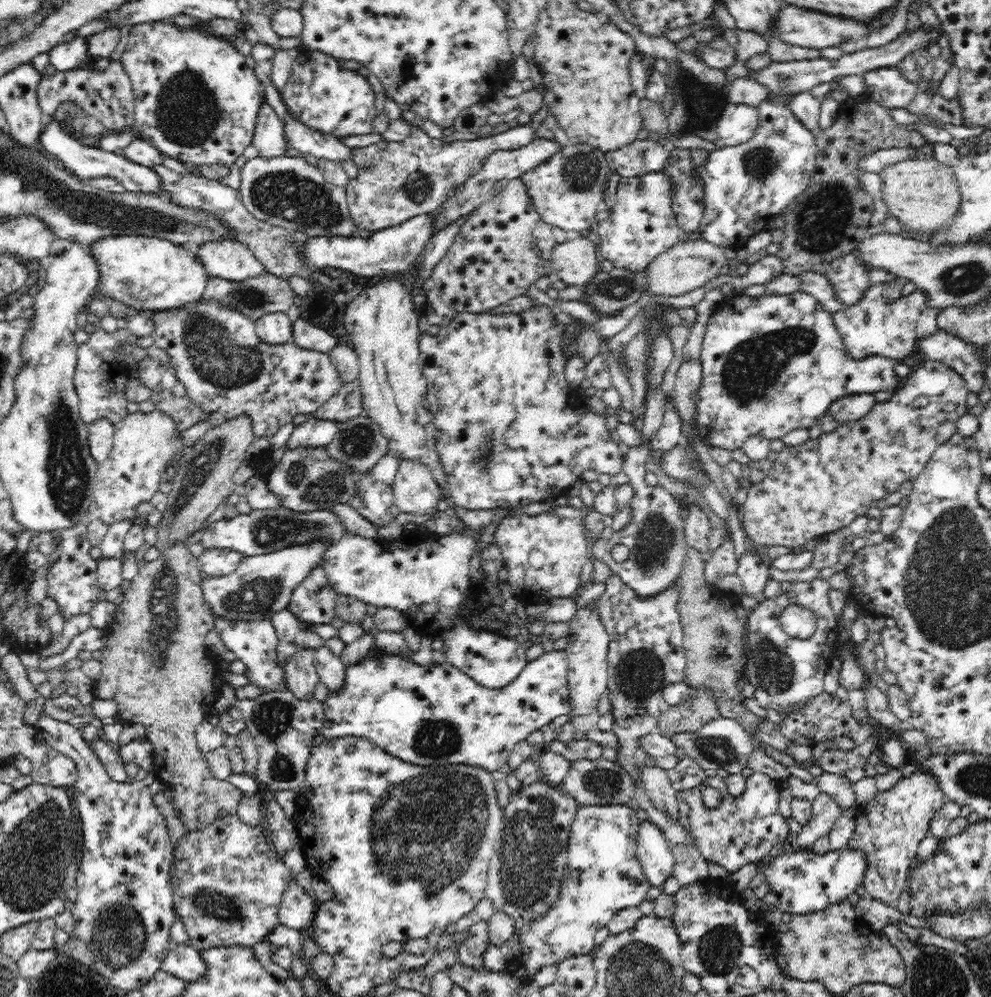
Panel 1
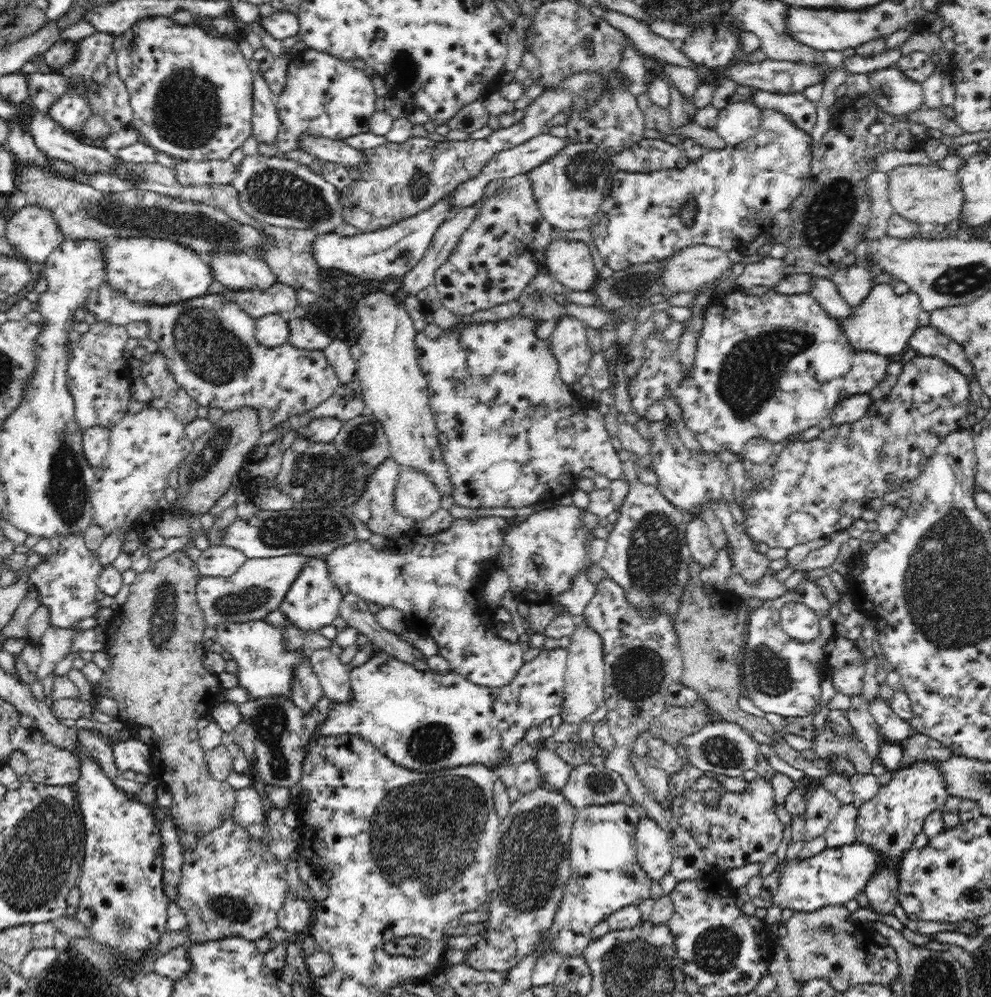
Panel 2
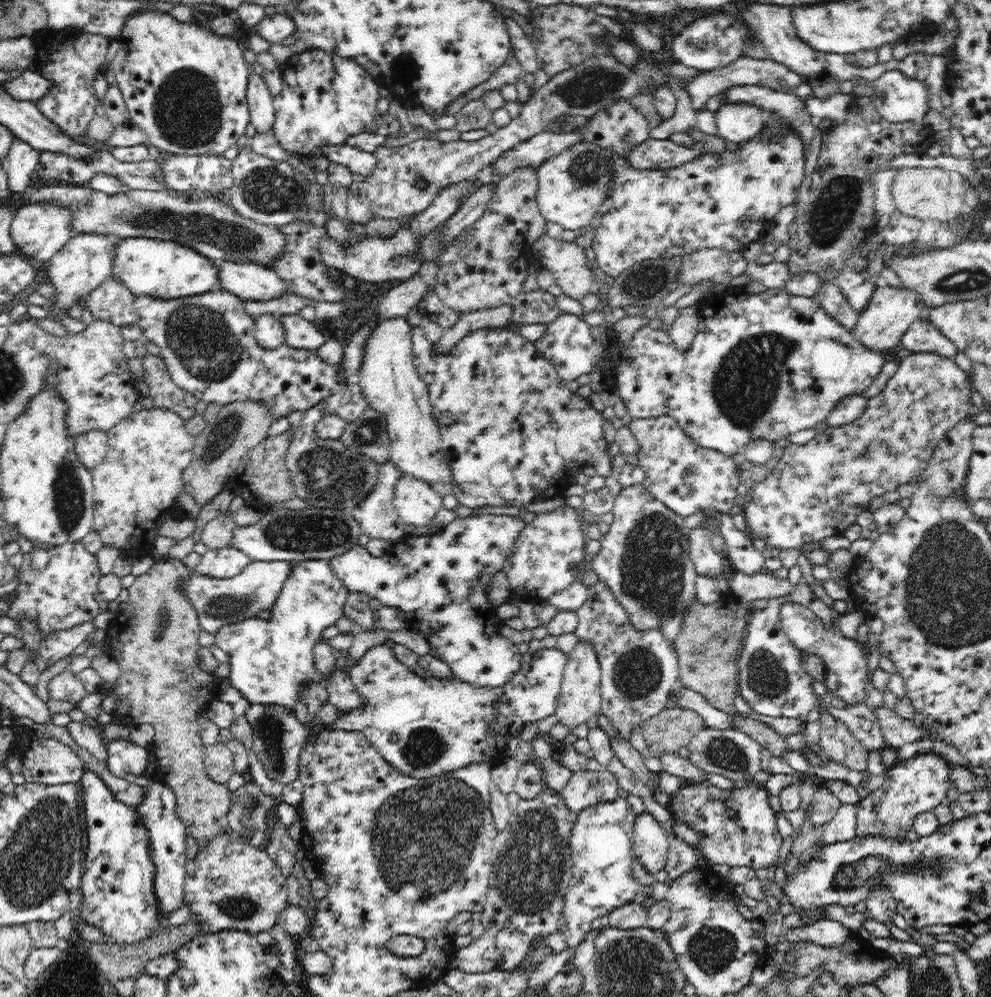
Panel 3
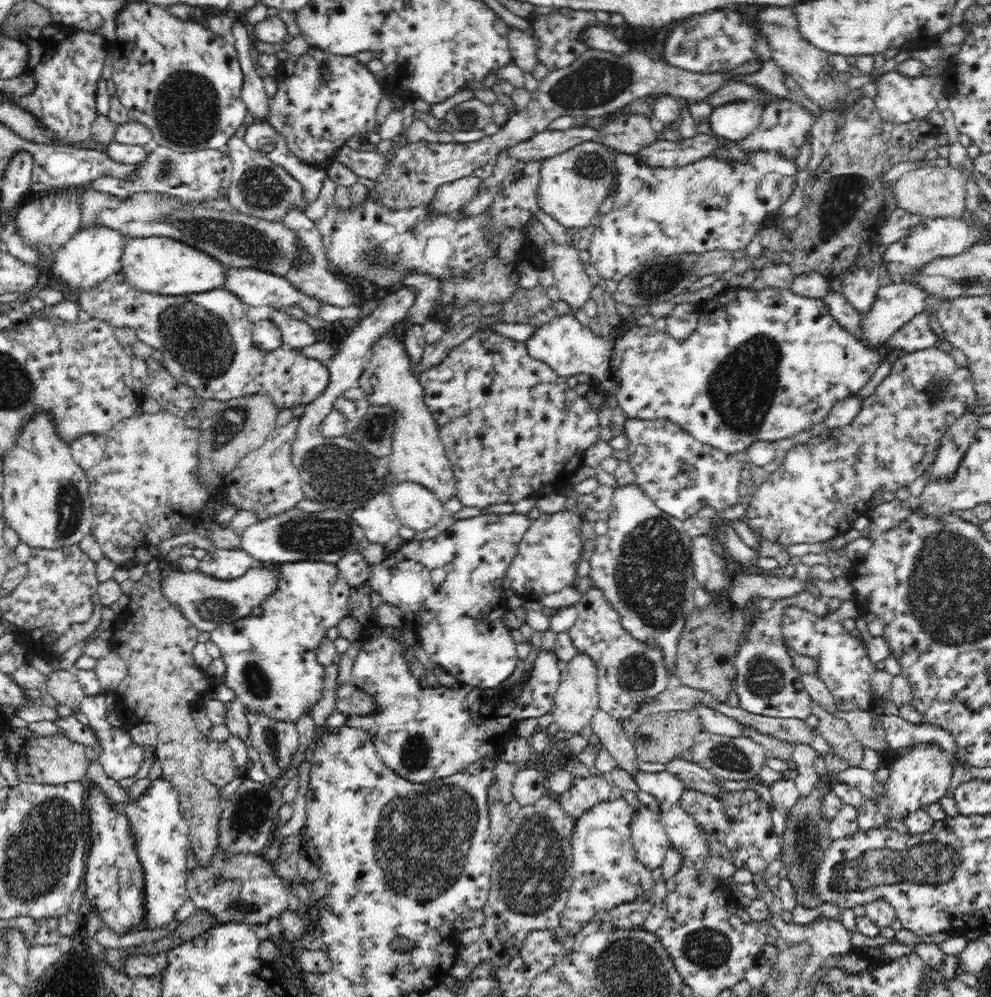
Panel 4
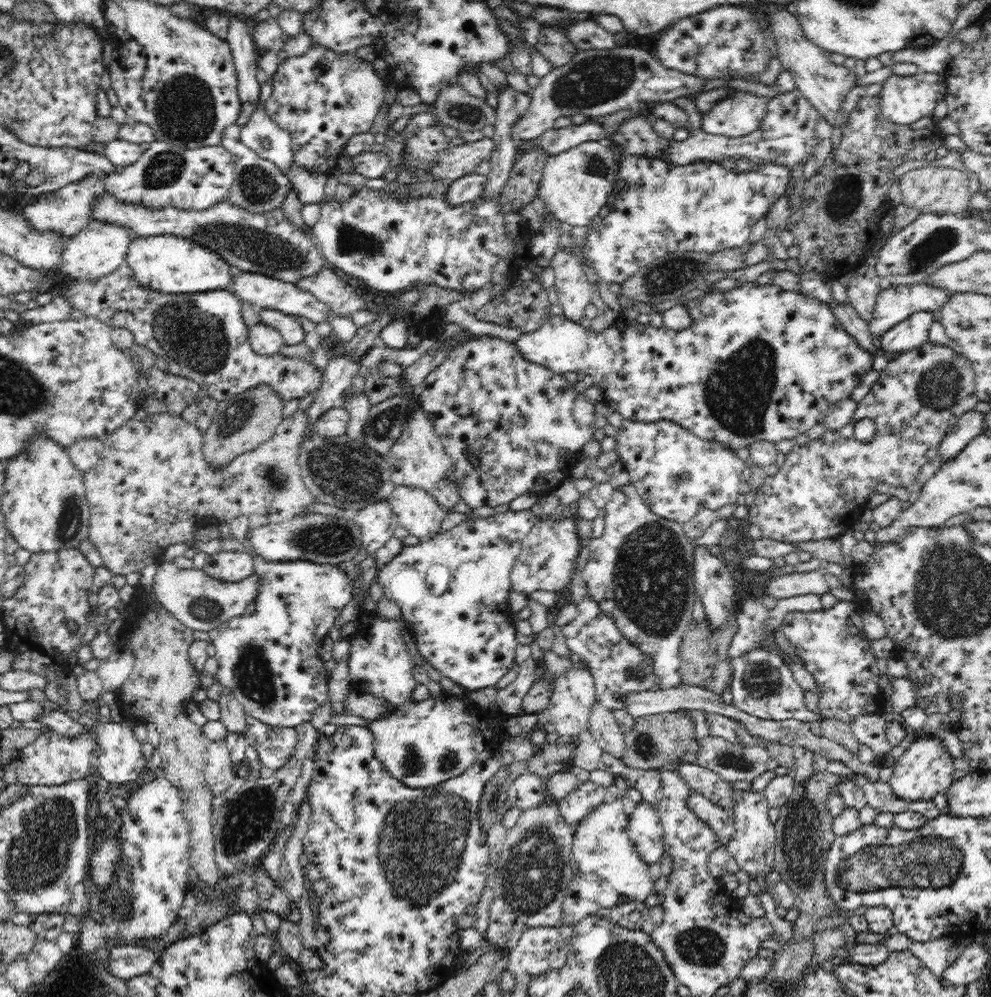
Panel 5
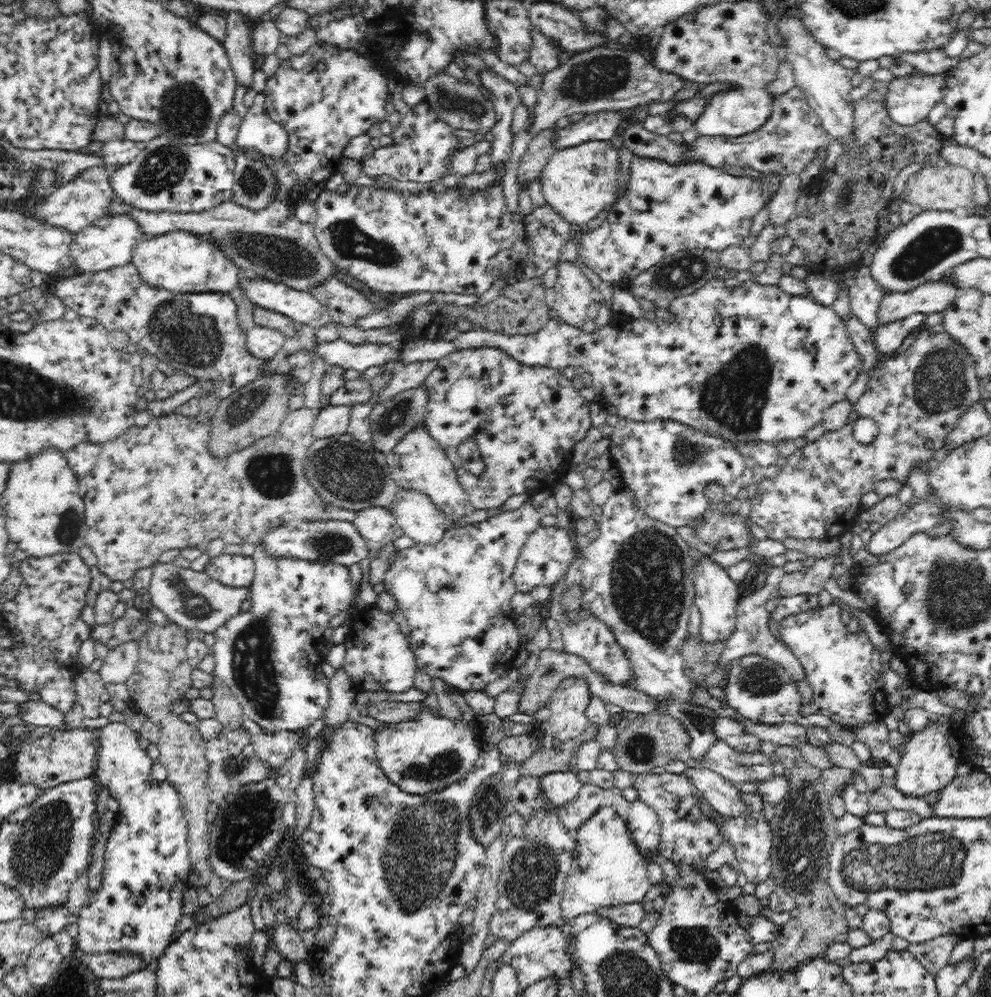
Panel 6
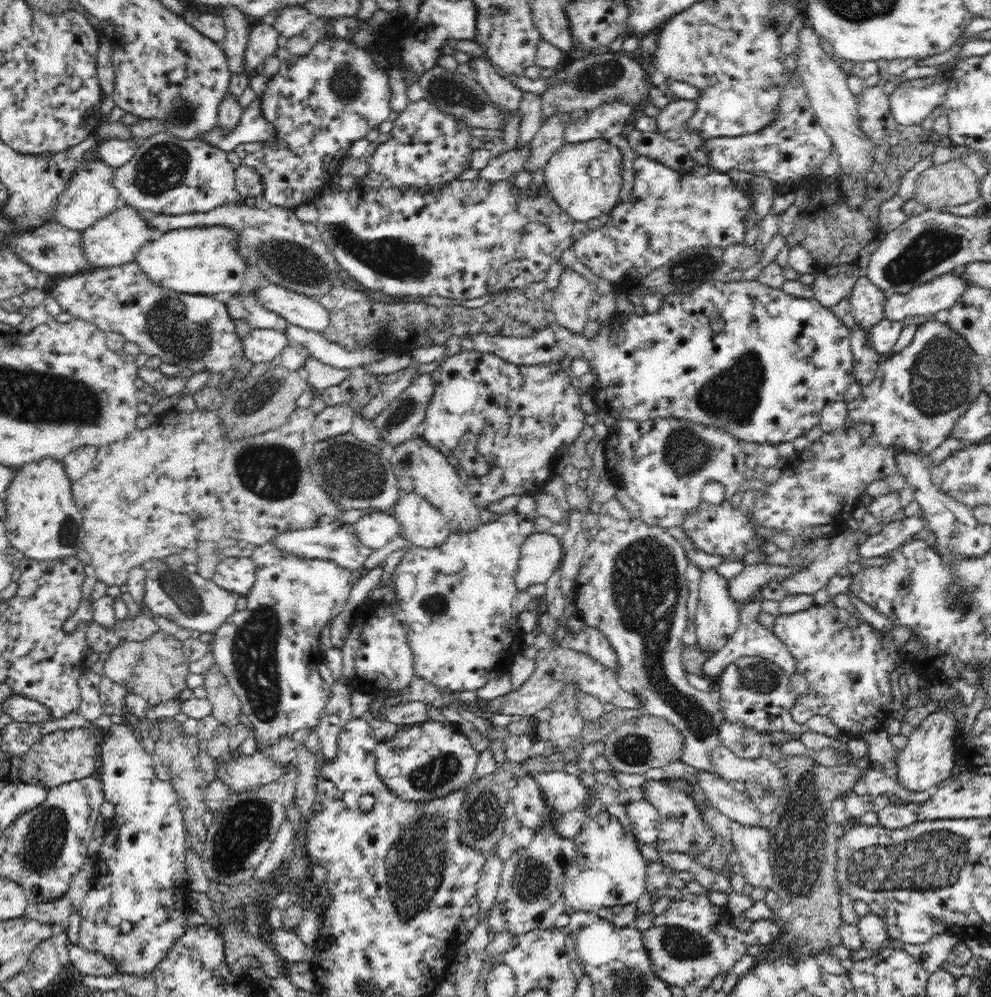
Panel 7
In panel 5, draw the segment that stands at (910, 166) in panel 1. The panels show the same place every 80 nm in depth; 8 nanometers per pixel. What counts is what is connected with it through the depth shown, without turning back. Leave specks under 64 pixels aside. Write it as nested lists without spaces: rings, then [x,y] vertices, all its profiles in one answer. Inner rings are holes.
[[[926,166],[906,171],[901,178],[903,203],[916,207],[921,213],[948,212],[961,214],[970,209],[971,193],[968,172],[950,167]]]

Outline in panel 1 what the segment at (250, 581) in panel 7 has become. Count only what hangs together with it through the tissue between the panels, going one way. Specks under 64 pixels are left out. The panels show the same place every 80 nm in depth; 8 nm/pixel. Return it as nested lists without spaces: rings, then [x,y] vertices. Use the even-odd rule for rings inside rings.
[[[228,548],[205,549],[198,558],[202,578],[232,574],[245,556]]]

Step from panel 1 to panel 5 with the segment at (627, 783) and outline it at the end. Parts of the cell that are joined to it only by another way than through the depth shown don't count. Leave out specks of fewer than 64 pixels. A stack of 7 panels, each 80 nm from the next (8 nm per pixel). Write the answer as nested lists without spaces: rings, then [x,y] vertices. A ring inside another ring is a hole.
[[[586,781],[579,783],[578,788],[563,799],[556,801],[562,819],[569,825],[578,825],[587,818],[597,806],[608,800],[605,788]]]

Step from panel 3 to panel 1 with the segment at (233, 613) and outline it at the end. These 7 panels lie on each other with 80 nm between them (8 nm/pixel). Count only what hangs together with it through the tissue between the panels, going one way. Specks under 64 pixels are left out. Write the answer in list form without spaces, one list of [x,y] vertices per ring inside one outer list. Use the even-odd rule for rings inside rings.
[[[314,541],[305,545],[286,547],[270,554],[244,557],[232,574],[202,578],[202,599],[210,607],[214,618],[223,620],[269,620],[274,612],[287,608],[288,600],[297,584],[308,572],[323,562],[326,543]]]

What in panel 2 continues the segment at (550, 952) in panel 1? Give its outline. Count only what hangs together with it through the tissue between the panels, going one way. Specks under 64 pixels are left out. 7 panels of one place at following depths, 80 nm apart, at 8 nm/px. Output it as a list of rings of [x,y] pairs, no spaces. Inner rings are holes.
[[[624,802],[590,805],[579,810],[569,842],[572,878],[547,934],[552,940],[551,950],[566,957],[580,957],[592,940],[592,928],[596,924],[605,922],[612,912],[628,906],[638,907],[650,897],[654,881],[638,863],[633,845],[640,820],[635,806]]]

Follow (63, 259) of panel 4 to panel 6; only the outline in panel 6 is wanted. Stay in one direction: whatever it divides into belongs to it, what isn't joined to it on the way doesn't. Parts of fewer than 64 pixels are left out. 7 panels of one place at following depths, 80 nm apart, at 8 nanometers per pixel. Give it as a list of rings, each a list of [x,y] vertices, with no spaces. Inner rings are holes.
[[[108,214],[75,233],[69,255],[73,258],[73,266],[77,266],[78,272],[104,271],[130,263],[134,247],[150,237],[129,214]]]

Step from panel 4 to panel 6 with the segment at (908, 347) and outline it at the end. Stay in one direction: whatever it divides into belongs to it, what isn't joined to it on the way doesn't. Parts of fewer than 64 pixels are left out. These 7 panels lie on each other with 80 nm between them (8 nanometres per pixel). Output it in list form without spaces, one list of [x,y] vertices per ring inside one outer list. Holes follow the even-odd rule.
[[[916,313],[896,322],[878,324],[873,330],[874,345],[880,355],[892,353],[900,348],[904,338],[911,332],[922,332],[926,315]]]

